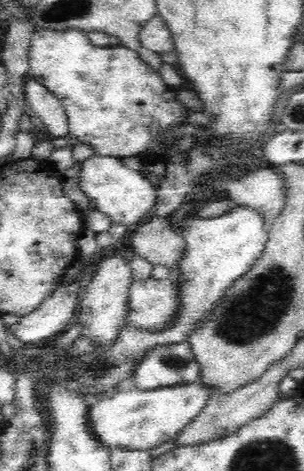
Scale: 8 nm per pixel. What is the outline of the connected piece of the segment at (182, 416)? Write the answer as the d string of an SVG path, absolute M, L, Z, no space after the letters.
M201 380L154 390L140 390L135 386L130 390L120 389L113 397L89 405L89 430L110 451L118 446L147 451L175 438L182 427L204 410L213 392L213 388L204 386Z

